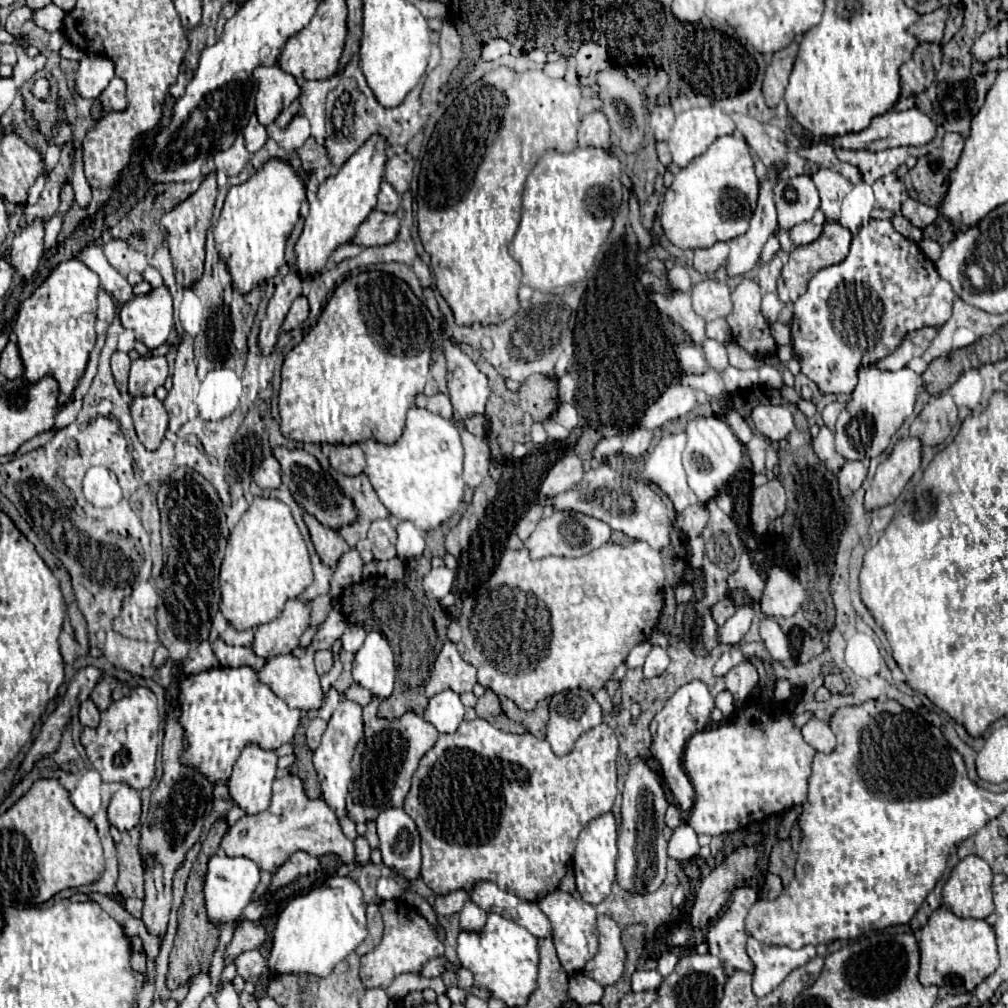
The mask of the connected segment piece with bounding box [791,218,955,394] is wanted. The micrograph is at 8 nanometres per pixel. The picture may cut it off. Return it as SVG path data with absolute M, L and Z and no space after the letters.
M867 220L851 240L847 258L839 264L819 270L807 292L793 304L795 314L791 322L793 352L799 358L801 372L813 380L825 394L851 394L857 386L857 368L861 364L877 364L881 358L895 352L897 344L917 328L941 328L951 318L955 292L947 280L937 274L935 264L921 252L921 248L901 236L891 220Z

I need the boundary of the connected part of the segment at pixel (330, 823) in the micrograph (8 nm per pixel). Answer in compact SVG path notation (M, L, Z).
M291 774L273 782L273 800L265 812L257 816L243 816L233 828L229 828L221 840L221 848L227 856L251 858L261 870L267 872L275 872L297 850L305 850L313 856L337 854L343 864L357 862L355 844L343 834L335 812L323 798L309 800L301 780Z

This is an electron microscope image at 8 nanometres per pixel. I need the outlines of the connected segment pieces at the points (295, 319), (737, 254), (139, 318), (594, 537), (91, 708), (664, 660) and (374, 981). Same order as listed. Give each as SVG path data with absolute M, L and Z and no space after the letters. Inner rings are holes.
M299 296L299 298L293 302L289 314L285 316L285 322L283 322L283 326L281 326L281 332L291 332L291 330L299 328L299 326L307 320L307 316L309 316L307 298L305 298L305 296Z
M769 170L767 180L761 184L759 204L757 204L757 210L753 212L749 230L743 236L733 238L729 242L731 252L729 252L725 268L727 268L727 276L731 276L731 278L745 276L755 268L767 238L777 228L777 214L775 214L775 204L773 204L773 184L775 184L775 170Z
M165 286L147 296L135 296L121 308L121 324L135 332L135 338L155 350L173 332L173 300Z
M553 512L551 516L543 518L533 534L525 540L525 548L529 550L533 560L545 558L545 556L569 556L569 558L579 558L589 554L591 550L603 546L611 538L611 528L591 516L585 516L581 512Z
M85 700L79 708L79 720L83 726L89 726L89 728L97 728L99 724L99 710L97 706L91 702L91 700Z
M653 646L653 650L649 652L649 656L647 656L645 664L643 664L645 678L657 678L657 676L661 676L665 672L667 664L669 664L667 650L663 650L661 646Z
M383 900L379 904L379 910L385 922L385 934L381 944L361 958L359 974L365 988L389 988L393 978L397 978L399 974L403 972L419 974L425 962L443 954L443 942L437 938L435 930L427 924L427 920L411 906L405 906L399 902L401 900Z

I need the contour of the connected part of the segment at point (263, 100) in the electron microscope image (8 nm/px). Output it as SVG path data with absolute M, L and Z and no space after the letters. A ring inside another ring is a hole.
M261 66L253 72L259 90L255 112L261 124L269 126L275 122L279 112L285 108L285 92L287 92L287 106L299 98L301 88L291 74L285 74L279 66Z

